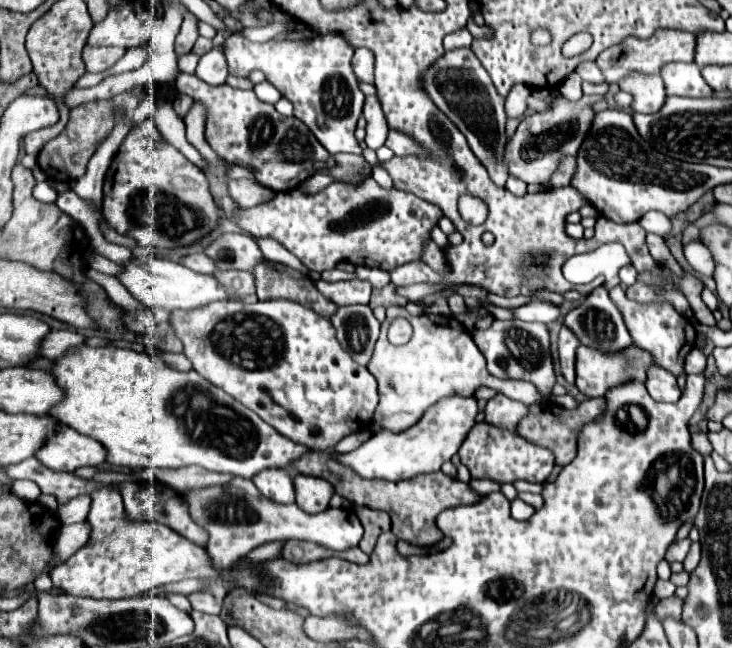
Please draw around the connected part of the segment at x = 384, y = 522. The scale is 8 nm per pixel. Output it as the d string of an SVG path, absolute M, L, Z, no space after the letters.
M369 508L357 510L357 516L359 516L359 520L361 520L363 528L365 528L365 534L363 534L363 540L359 542L359 548L365 554L371 554L373 548L375 548L375 544L377 544L377 538L383 532L389 532L391 530L391 518L385 512L369 510Z

